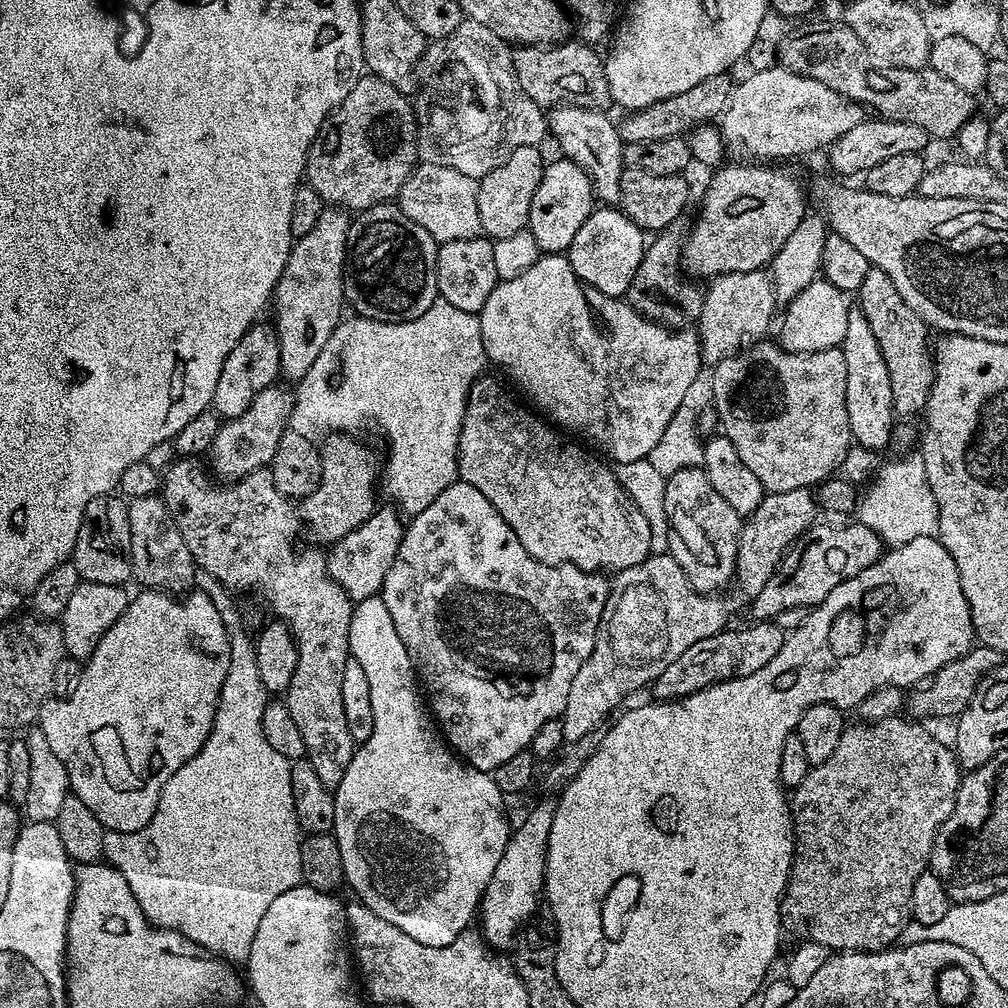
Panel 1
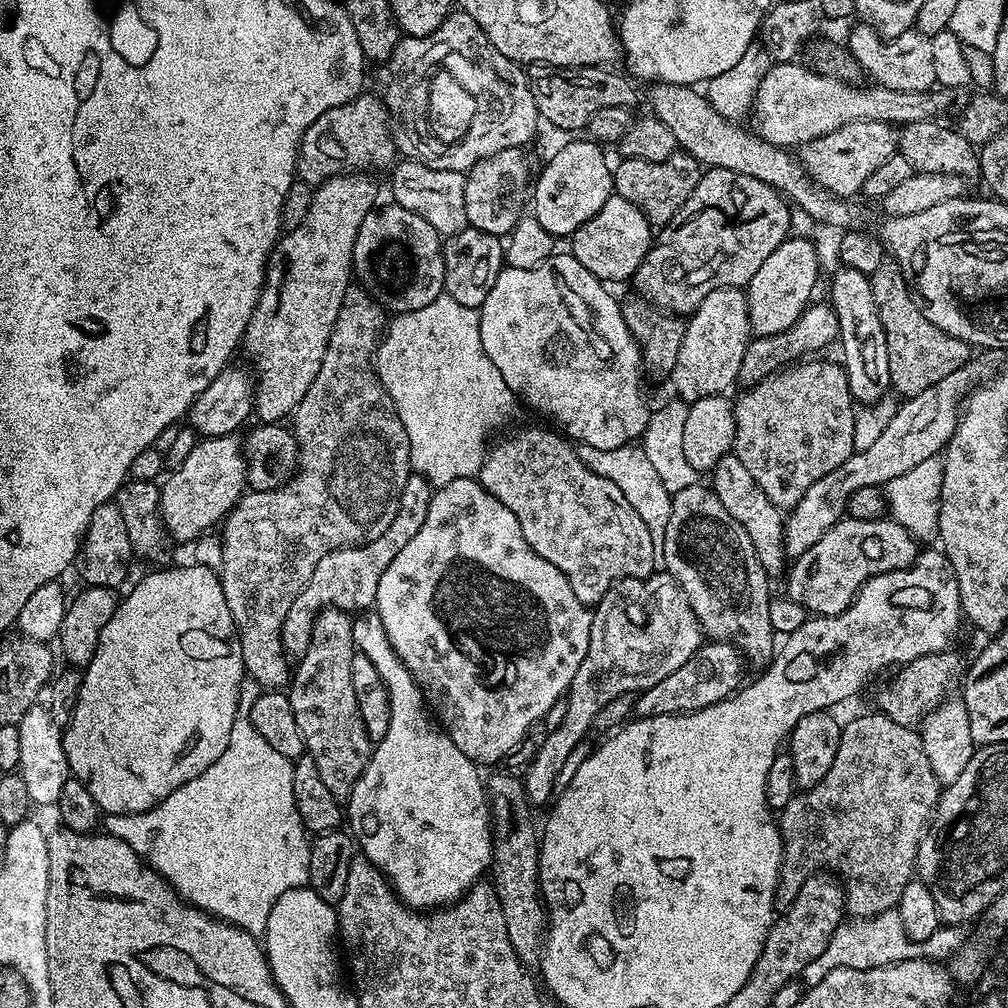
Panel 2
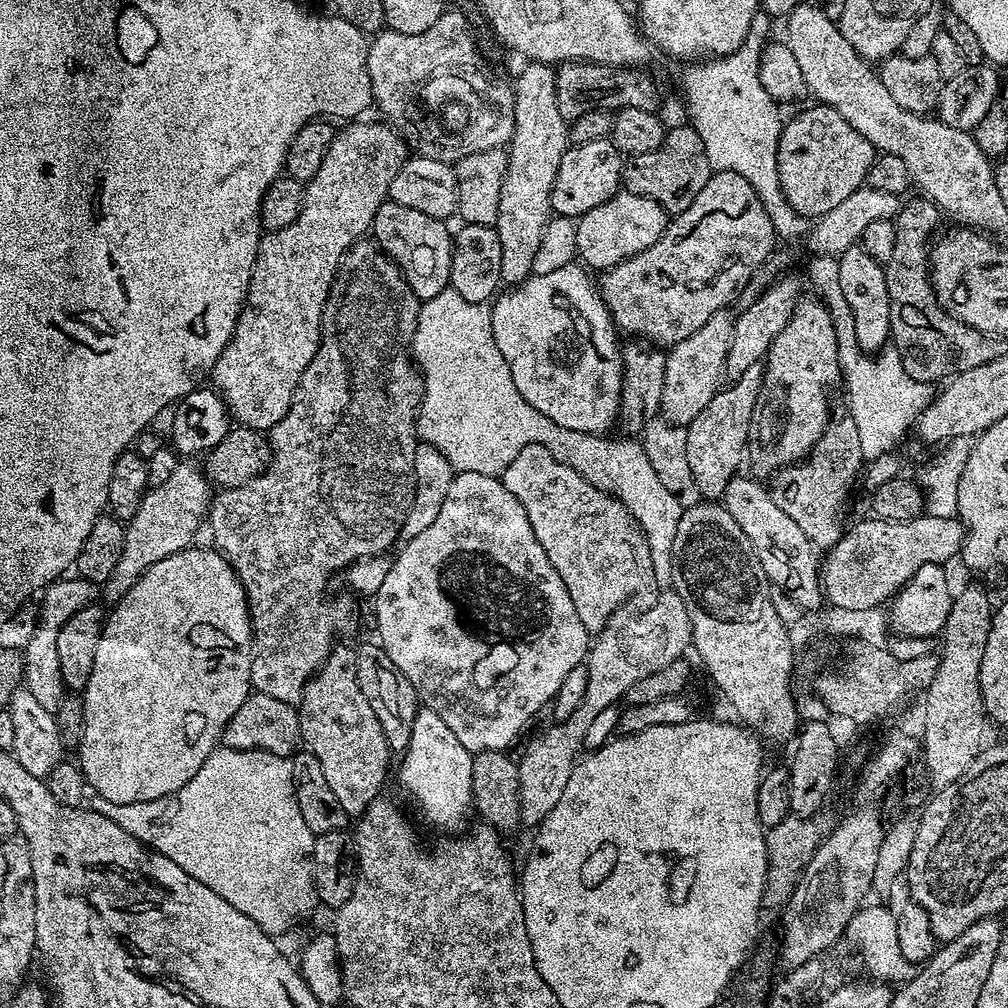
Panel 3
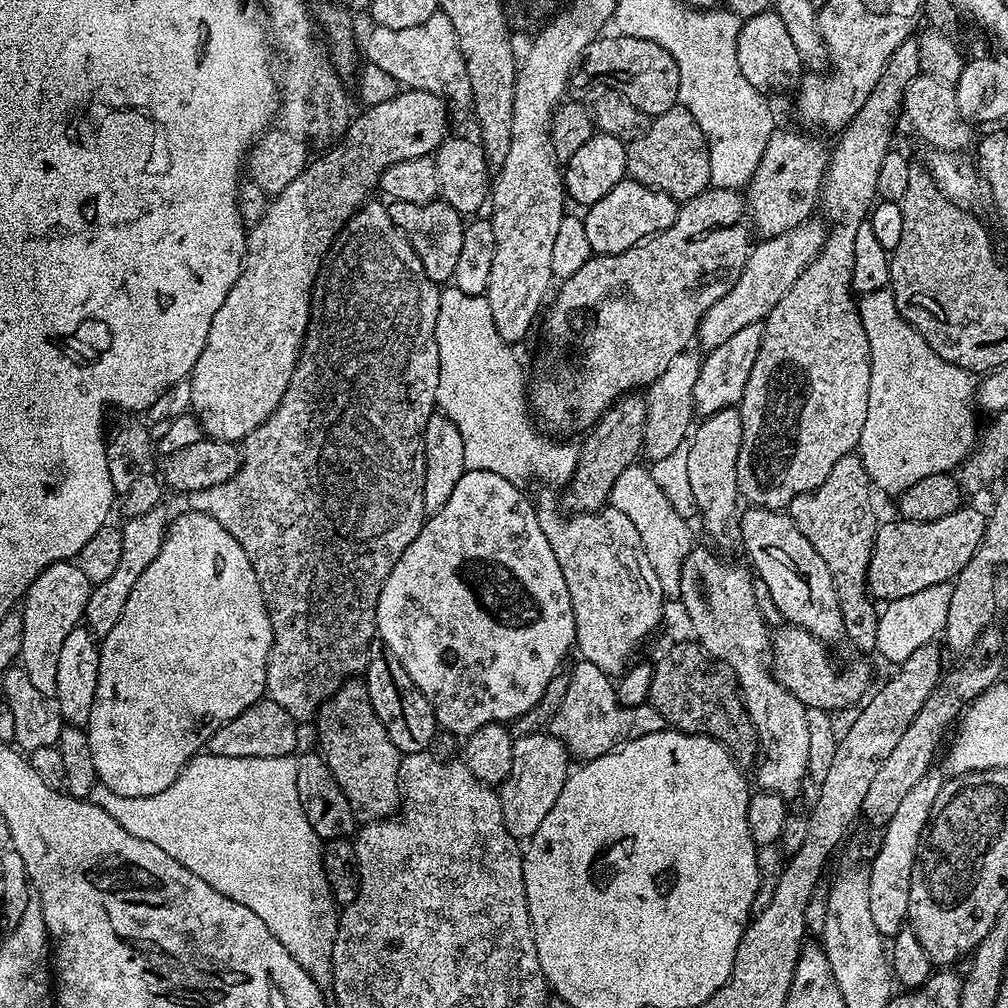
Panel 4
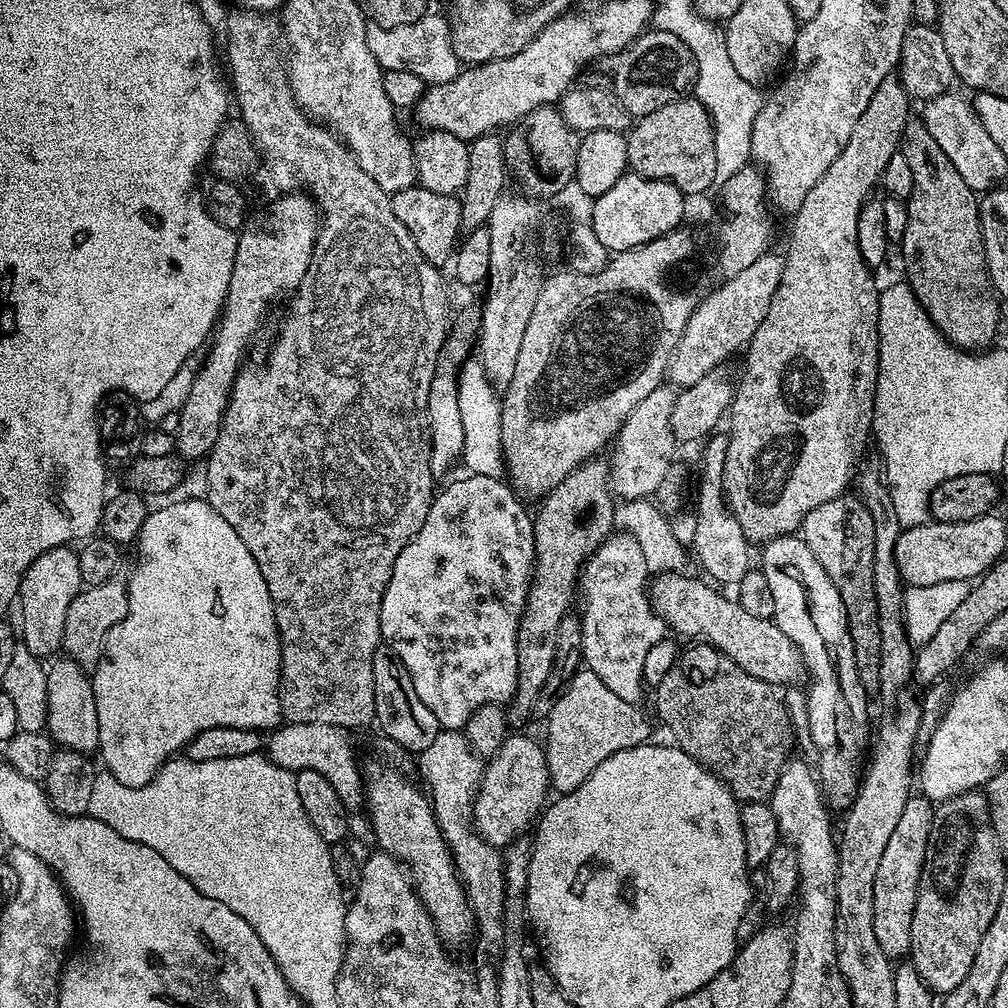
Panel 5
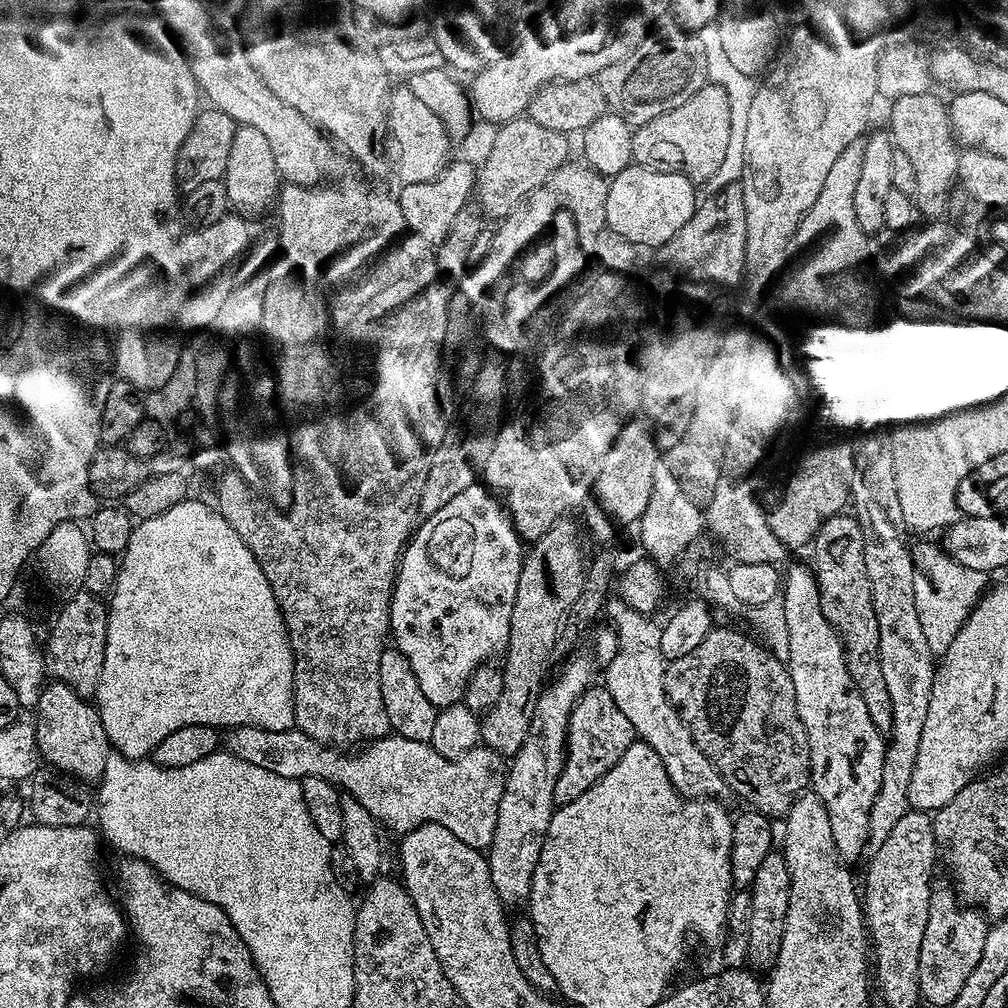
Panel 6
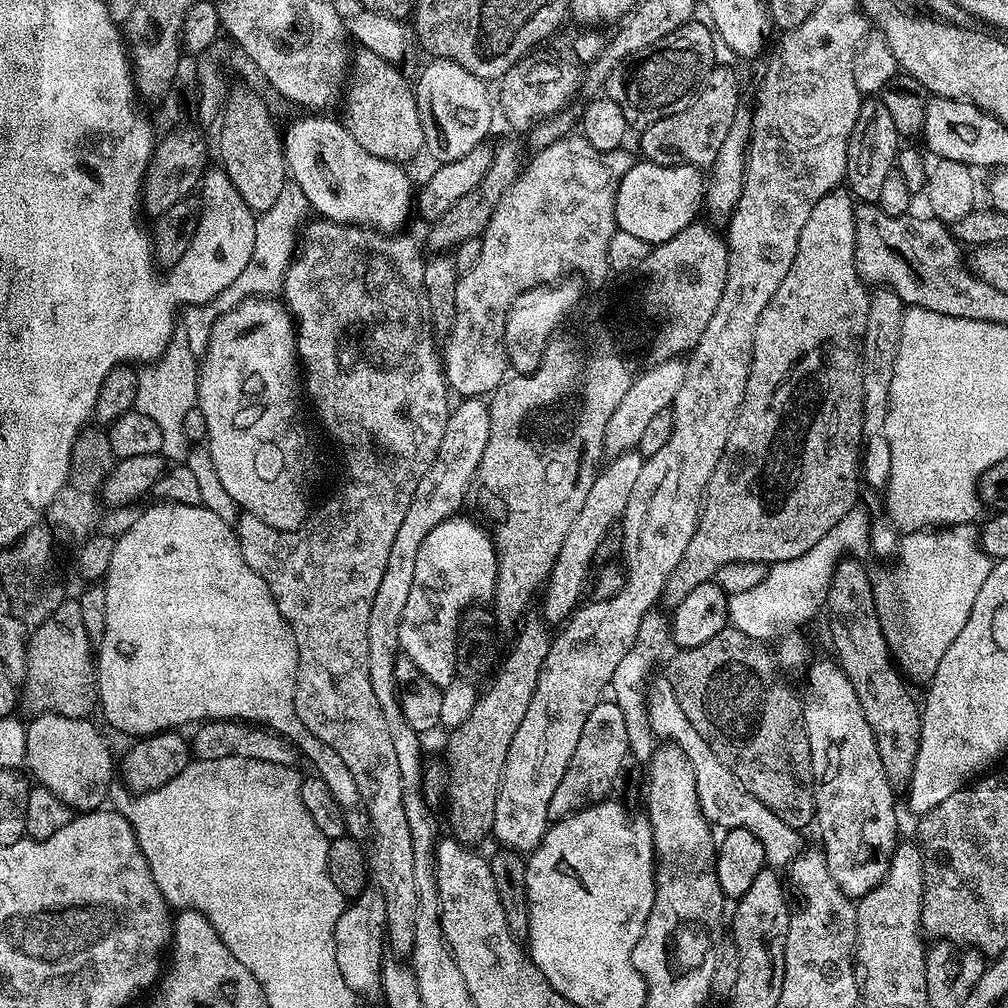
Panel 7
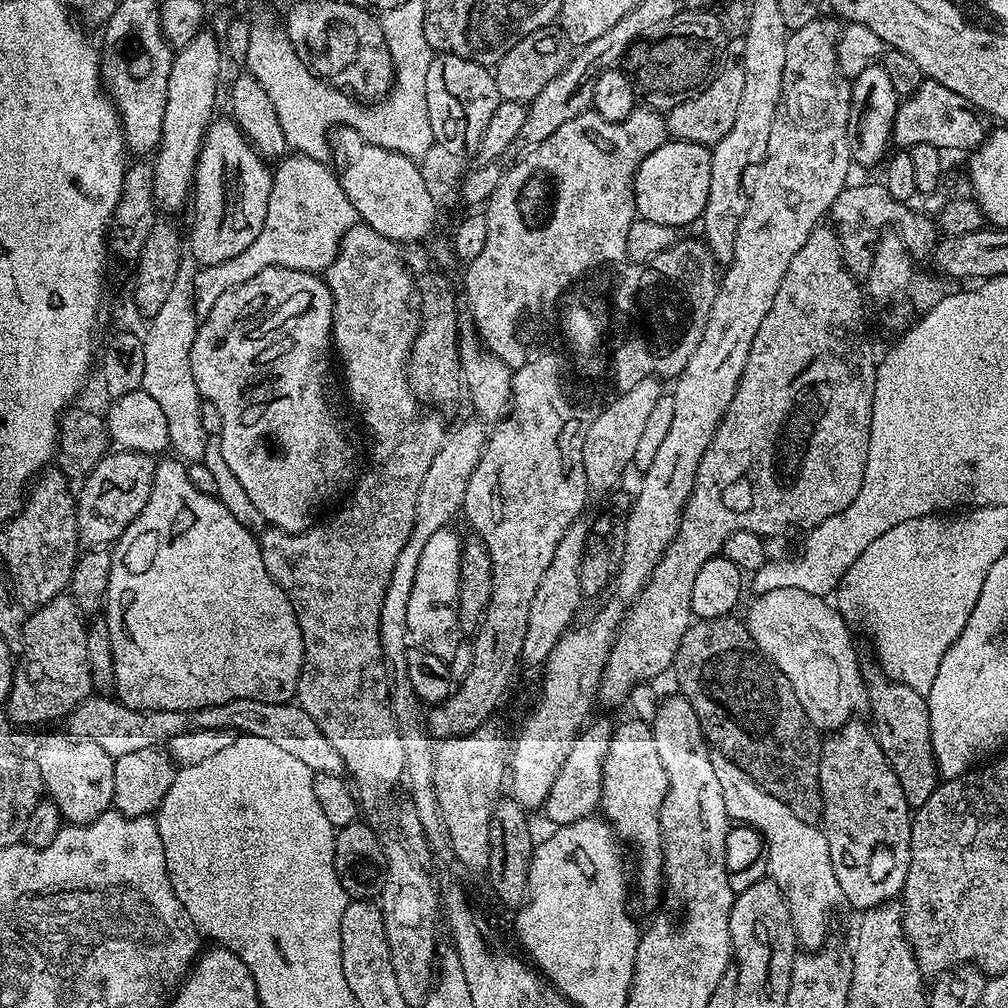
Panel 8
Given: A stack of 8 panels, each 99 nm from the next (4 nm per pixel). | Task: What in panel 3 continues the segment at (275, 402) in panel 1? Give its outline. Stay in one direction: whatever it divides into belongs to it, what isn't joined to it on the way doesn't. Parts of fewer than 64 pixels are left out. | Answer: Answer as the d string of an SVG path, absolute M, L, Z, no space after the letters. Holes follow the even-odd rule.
M177 463L162 486L154 486L144 493L138 510L124 524L122 555L118 558L118 566L114 566L114 574L110 574L102 585L105 605L115 606L154 562L162 562L162 558L170 558L170 554L193 547L196 531L205 527L214 488L203 471L192 464L195 463Z

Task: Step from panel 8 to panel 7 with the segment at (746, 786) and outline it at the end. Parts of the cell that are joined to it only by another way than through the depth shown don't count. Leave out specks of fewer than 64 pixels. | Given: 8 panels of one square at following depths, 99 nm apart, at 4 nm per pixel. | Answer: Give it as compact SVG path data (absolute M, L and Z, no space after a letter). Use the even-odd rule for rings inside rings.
M667 679L655 680L651 681L646 693L648 721L652 727L653 737L664 742L674 738L675 743L679 744L680 749L686 754L686 758L690 758L690 766L694 766L700 808L705 816L713 825L719 826L721 824L721 829L724 830L749 828L754 834L758 834L758 838L766 850L766 861L769 865L791 865L802 851L801 833L789 826L779 814L765 806L761 800L754 798L754 794L745 790L743 782L733 774L727 764L722 762L722 758L718 758L718 754L714 754L714 750L706 742L706 738L702 738L698 734L698 730L694 730L690 718L686 718L686 714Z

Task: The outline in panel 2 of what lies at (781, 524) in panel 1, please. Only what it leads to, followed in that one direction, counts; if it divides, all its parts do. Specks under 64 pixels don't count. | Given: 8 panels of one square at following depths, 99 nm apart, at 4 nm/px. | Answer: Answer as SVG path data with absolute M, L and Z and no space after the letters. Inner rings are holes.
M969 362L954 370L954 374L946 374L942 382L934 382L934 386L922 390L922 394L907 397L897 407L890 422L886 422L886 430L878 434L878 439L867 450L853 452L850 458L846 458L846 462L842 462L842 466L818 478L818 482L814 482L814 486L810 486L800 501L790 509L784 526L785 553L792 558L802 555L810 550L810 546L814 546L814 542L818 542L818 538L822 538L822 534L826 534L826 530L845 519L848 496L854 494L854 490L862 490L862 486L880 488L888 485L892 479L913 470L926 458L940 456L954 434L968 393L989 375L987 372L986 365Z

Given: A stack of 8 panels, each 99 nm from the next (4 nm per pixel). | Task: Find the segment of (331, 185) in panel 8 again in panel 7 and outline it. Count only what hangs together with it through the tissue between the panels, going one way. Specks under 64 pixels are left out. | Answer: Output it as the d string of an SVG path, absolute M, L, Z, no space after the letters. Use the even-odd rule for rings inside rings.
M292 182L283 188L281 193L278 194L277 201L269 209L259 213L256 222L256 245L254 246L254 254L250 258L246 270L242 270L242 274L238 274L238 278L234 278L234 282L230 282L230 286L220 292L218 304L221 304L219 306L221 309L227 310L232 307L235 301L253 295L259 289L256 287L267 276L276 276L276 278L283 277L284 273L288 271L288 265L294 259L294 249L298 244L296 219L299 216L306 215L307 212L310 212L310 201L304 195L304 191L295 182Z

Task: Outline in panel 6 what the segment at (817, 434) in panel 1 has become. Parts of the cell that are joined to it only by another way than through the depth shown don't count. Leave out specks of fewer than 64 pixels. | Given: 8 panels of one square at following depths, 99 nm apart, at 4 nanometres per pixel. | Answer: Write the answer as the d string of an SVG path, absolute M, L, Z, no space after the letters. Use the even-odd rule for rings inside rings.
M855 515L832 516L816 532L810 551L812 551L810 567L816 574L822 614L826 614L826 618L834 625L836 633L844 644L850 678L858 694L862 694L862 702L866 702L870 722L874 722L880 733L891 733L890 693L886 690L886 682L882 678L878 659L878 618L874 614L874 602L870 598L870 578L866 578L864 527Z

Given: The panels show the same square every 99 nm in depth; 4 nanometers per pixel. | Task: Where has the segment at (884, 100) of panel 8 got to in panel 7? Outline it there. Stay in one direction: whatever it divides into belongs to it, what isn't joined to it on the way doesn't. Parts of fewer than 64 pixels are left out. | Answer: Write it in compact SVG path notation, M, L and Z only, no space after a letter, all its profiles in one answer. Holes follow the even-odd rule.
M865 99L860 105L860 113L856 116L856 125L848 143L846 180L857 201L872 202L879 197L882 182L886 182L886 178L897 167L896 155L900 152L900 143L902 143L900 131L898 126L894 126L894 118L890 116L890 110L884 105L883 99Z

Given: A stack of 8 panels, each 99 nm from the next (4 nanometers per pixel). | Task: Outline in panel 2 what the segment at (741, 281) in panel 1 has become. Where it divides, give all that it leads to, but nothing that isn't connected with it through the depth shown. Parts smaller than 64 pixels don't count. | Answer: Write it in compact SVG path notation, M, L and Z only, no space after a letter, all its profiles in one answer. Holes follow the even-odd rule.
M719 288L708 294L696 311L687 317L684 326L682 350L678 350L678 362L674 362L670 377L670 383L676 387L675 395L691 402L727 393L727 388L739 381L739 367L752 339L745 289Z

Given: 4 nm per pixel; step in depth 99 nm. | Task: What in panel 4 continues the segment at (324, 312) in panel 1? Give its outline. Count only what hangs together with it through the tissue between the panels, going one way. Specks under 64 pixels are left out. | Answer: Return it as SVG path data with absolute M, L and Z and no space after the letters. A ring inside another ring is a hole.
M426 90L397 91L386 102L369 104L361 116L353 115L347 132L320 157L309 159L308 165L286 186L267 201L267 208L257 224L247 229L244 237L244 261L234 286L226 294L226 302L218 306L206 346L194 362L187 381L190 386L190 412L200 421L203 435L210 440L240 442L274 412L286 394L296 369L300 346L312 314L312 283L332 241L359 208L369 199L368 188L375 189L380 175L392 164L403 160L428 158L449 135L448 108L444 96Z

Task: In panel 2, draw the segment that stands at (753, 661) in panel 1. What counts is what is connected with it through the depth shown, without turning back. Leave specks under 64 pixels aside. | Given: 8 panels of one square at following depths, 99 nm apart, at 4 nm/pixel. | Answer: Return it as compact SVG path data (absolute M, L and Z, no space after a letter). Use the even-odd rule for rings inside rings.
M724 640L701 643L693 656L686 658L686 666L678 666L674 674L666 674L662 682L652 688L646 688L634 700L634 712L637 717L679 716L697 712L706 706L714 706L725 700L741 687L745 679L746 661L739 648L727 644Z

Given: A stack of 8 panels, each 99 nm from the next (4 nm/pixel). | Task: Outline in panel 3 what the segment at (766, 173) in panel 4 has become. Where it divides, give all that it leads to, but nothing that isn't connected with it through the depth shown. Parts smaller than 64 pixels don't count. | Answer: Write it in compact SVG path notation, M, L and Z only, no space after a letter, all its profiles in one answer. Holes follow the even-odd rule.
M819 102L813 103L813 108L808 108L805 112L800 112L792 121L785 123L780 129L780 141L776 151L776 162L778 164L778 182L780 189L786 196L786 202L798 210L798 214L809 218L820 217L834 206L845 201L854 190L865 187L868 179L870 166L877 158L876 148L838 110L834 110L829 104Z

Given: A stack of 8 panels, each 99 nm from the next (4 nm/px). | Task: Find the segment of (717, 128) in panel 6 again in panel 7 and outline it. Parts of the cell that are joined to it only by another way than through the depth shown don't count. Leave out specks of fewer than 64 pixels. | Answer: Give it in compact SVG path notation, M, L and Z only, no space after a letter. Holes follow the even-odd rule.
M713 67L698 91L683 106L667 116L651 121L640 136L640 148L648 158L659 157L659 152L673 152L673 157L684 162L695 162L700 166L711 166L716 161L730 126L734 126L736 113L741 111L740 80L728 68Z

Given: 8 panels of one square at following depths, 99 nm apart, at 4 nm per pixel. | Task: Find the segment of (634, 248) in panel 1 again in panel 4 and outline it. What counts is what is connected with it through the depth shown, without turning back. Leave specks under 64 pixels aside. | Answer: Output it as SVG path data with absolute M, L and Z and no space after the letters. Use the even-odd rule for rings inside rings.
M625 178L620 181L606 198L594 202L583 213L586 242L590 242L593 253L598 256L613 256L630 250L642 240L657 236L674 222L678 211L678 202L666 193L647 188L637 180Z

